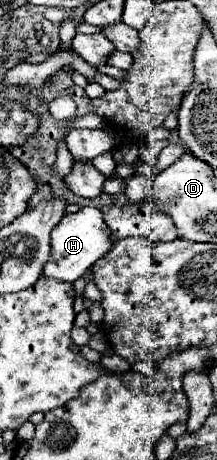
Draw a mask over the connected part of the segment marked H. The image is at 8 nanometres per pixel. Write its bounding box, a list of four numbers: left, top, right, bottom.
[43,206,113,282]

